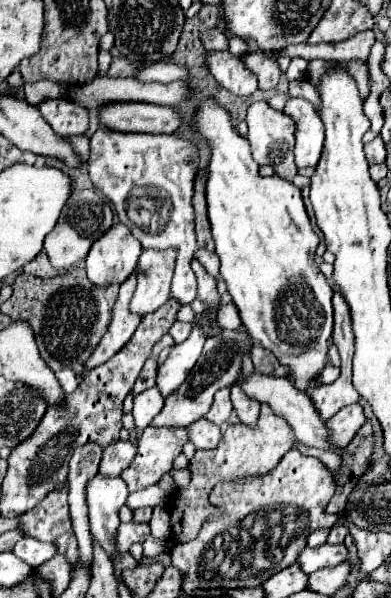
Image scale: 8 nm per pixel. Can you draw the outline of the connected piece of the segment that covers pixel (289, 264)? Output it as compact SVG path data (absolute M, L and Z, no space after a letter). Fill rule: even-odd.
M214 99L200 101L192 119L192 131L200 135L210 149L210 163L206 175L206 203L212 237L216 243L216 255L220 257L220 275L232 295L234 305L240 311L242 325L250 333L252 341L270 349L280 363L290 367L290 379L298 389L308 389L316 375L322 371L328 353L328 339L332 335L332 287L320 273L314 251L318 247L318 235L310 225L300 189L282 177L262 177L258 165L250 155L250 143L242 137L230 119L230 113Z

